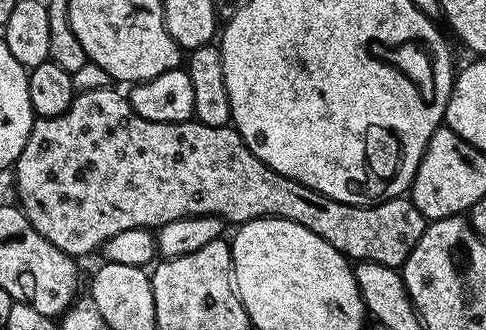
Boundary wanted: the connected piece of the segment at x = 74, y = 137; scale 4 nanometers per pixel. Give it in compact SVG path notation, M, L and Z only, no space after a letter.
M104 87L78 92L69 109L61 115L37 117L31 135L27 135L27 147L23 147L17 160L16 173L16 200L31 227L74 259L82 259L96 249L98 252L107 239L119 235L119 231L156 231L181 217L220 217L226 223L278 217L299 223L307 227L307 231L315 231L315 235L327 239L331 247L354 262L374 261L400 270L427 224L419 207L415 207L408 196L363 205L339 203L264 165L232 127L207 127L195 119L179 123L148 121L129 106L124 92L116 93Z

